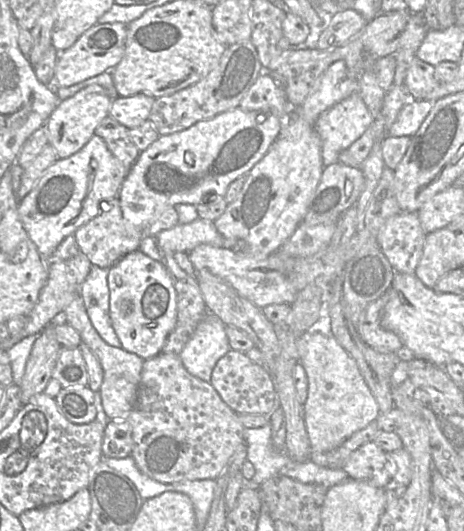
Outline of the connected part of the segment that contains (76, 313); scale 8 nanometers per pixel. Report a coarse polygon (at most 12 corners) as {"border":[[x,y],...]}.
{"border":[[80,294],[62,320],[102,366],[99,391],[107,417],[126,420],[145,360],[107,344]]}

